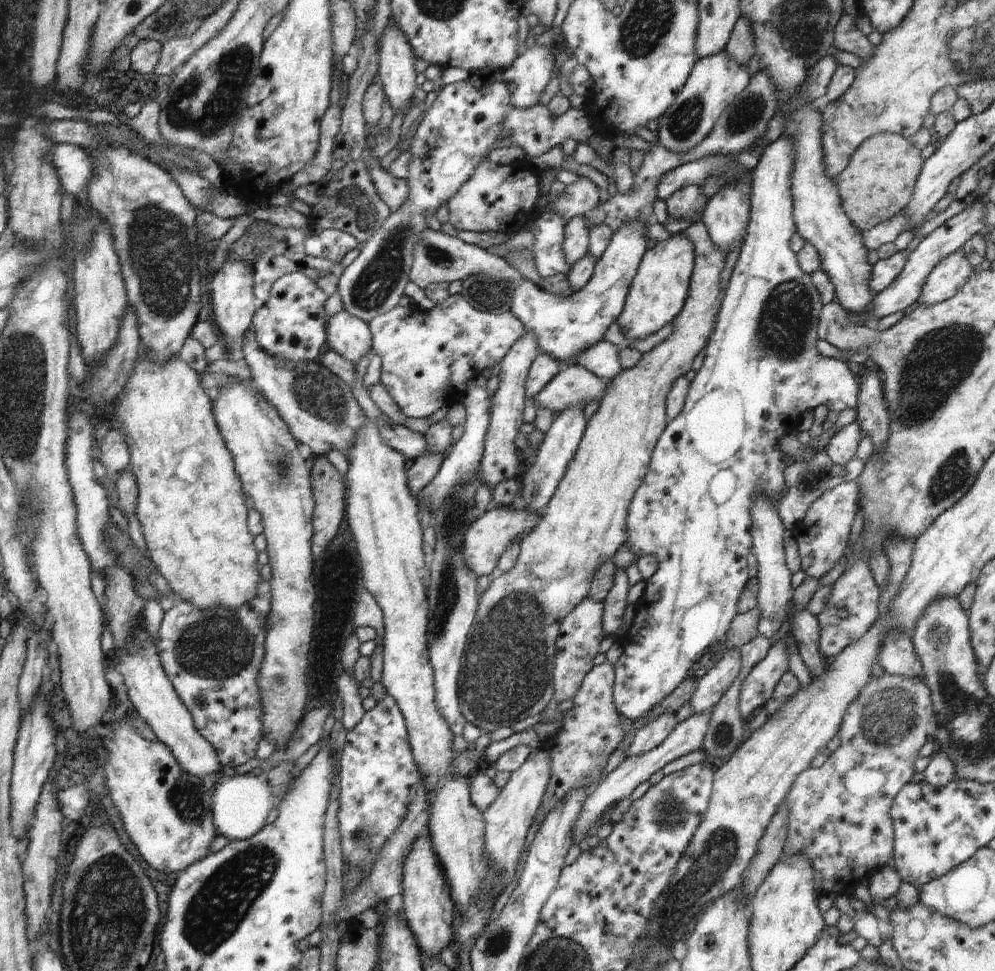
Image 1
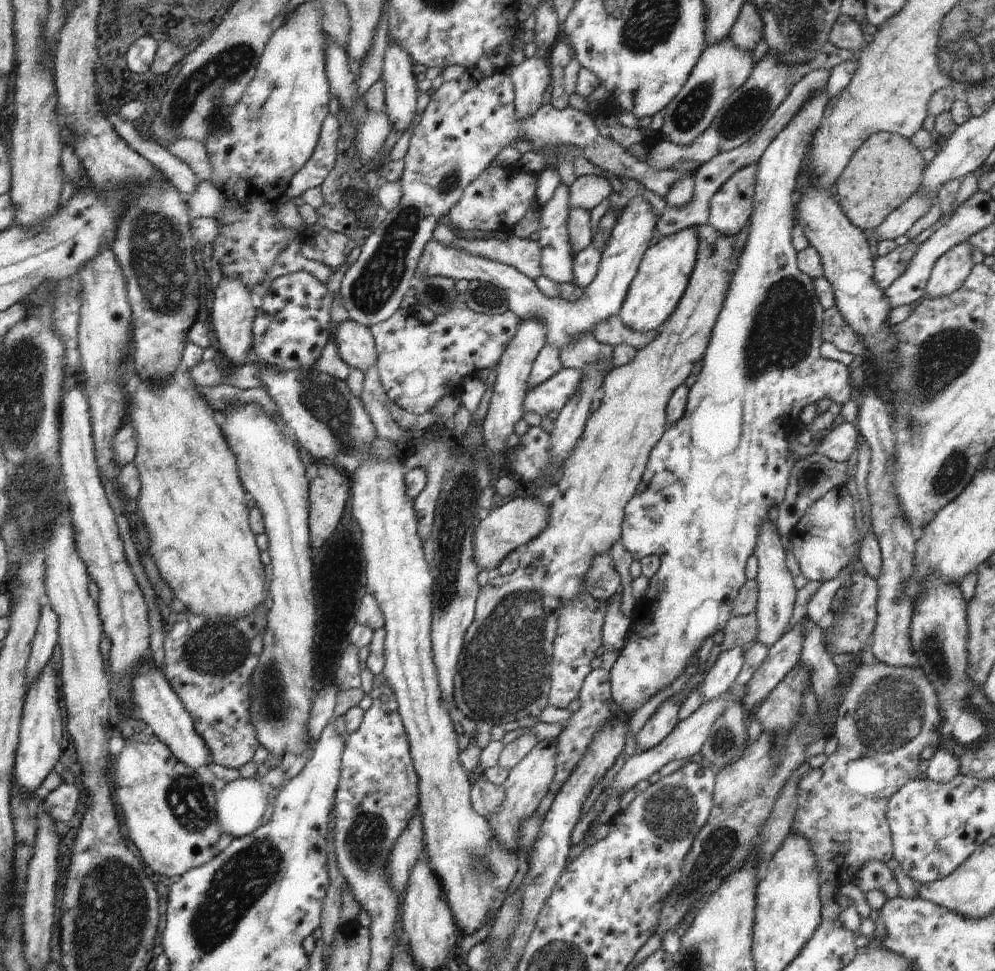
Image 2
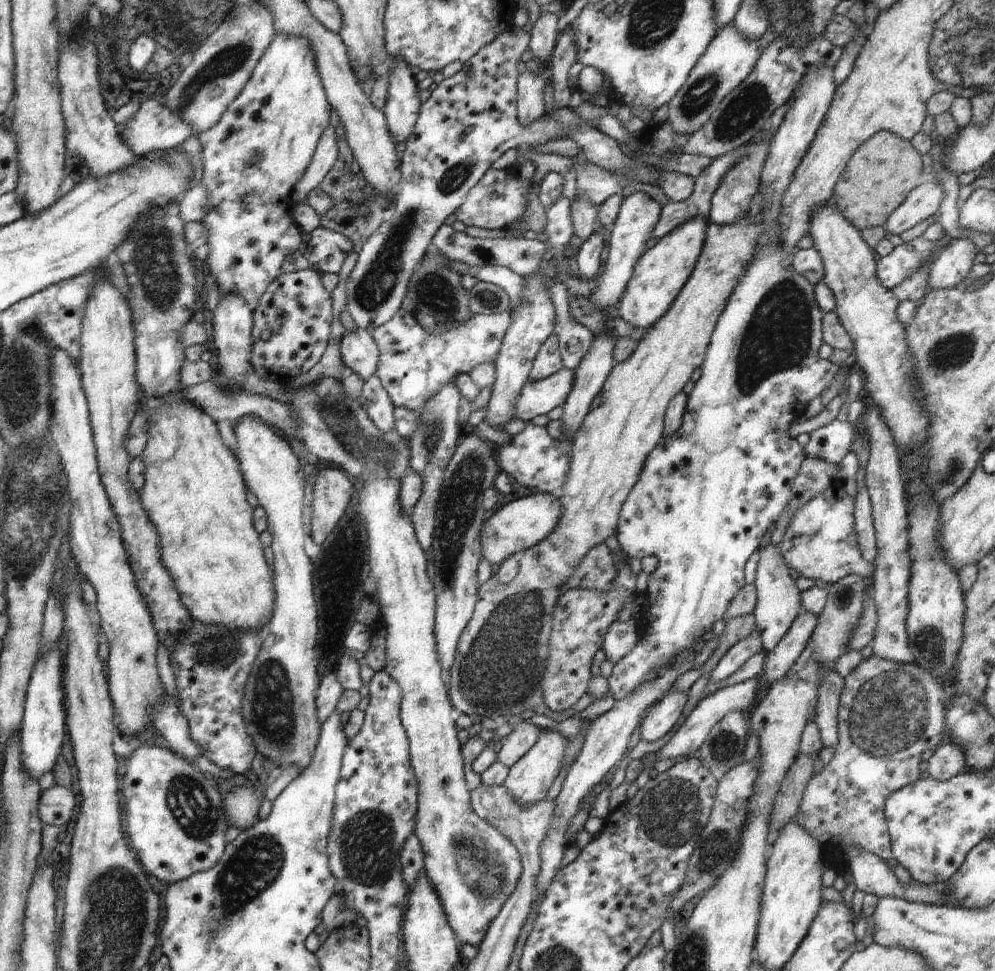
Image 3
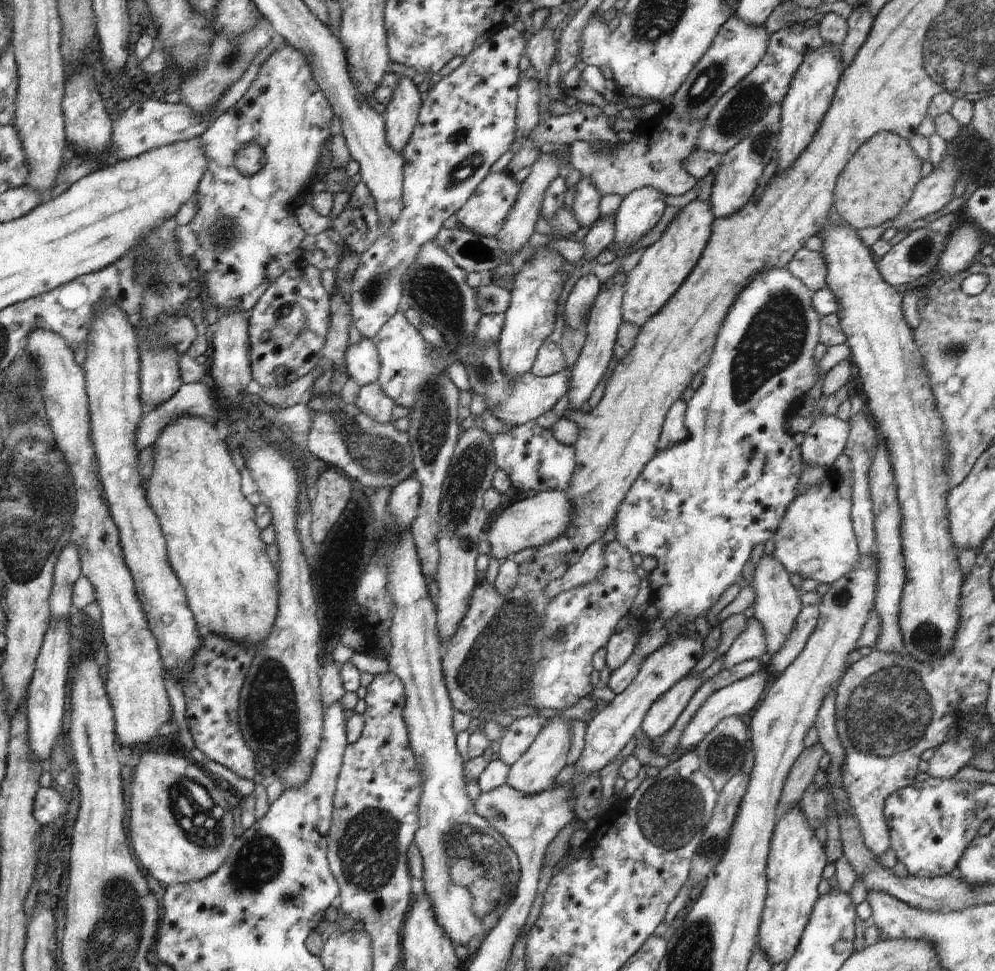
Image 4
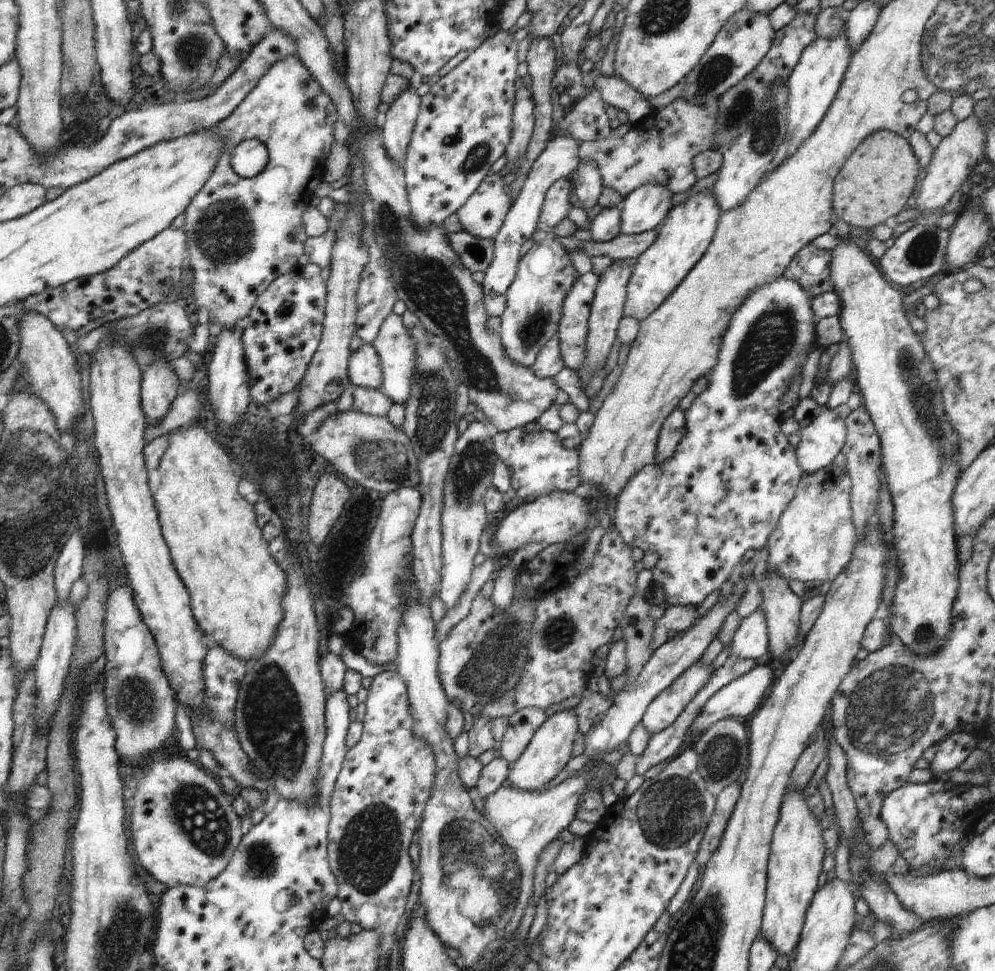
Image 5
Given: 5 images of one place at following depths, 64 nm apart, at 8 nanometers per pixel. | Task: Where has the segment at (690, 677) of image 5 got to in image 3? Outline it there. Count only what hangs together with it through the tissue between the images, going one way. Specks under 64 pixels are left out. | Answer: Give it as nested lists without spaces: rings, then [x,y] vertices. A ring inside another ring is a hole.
[[[675,692],[662,698],[642,722],[640,732],[644,742],[656,742],[670,734],[682,721],[682,711],[687,702],[687,693]]]

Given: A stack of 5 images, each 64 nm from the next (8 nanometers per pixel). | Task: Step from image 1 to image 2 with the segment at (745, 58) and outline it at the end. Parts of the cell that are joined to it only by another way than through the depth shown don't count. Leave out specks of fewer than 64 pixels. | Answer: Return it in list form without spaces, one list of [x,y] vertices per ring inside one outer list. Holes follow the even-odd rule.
[[[745,2],[740,15],[732,28],[729,40],[740,51],[753,53],[757,44],[762,39],[762,20],[751,3]]]

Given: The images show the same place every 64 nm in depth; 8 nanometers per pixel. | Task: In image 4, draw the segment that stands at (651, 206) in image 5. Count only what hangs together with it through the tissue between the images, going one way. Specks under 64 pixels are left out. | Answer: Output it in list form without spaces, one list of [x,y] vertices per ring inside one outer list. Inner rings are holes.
[[[643,187],[623,198],[615,220],[613,244],[619,258],[626,257],[642,238],[661,220],[665,207],[665,195],[651,187]]]

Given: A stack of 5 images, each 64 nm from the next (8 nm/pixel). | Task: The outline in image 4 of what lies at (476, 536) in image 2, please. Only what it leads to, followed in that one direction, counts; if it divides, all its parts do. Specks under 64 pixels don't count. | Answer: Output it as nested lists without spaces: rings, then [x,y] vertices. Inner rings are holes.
[[[543,491],[508,506],[491,526],[486,528],[483,535],[490,544],[489,558],[505,561],[524,549],[542,547],[554,541],[569,526],[572,516],[573,507],[565,492],[561,491]]]

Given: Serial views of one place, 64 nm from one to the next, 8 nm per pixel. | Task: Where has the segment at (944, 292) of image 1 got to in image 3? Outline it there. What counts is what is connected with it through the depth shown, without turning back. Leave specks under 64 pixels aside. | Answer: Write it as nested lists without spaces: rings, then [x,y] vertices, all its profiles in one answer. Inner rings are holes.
[[[968,238],[954,239],[933,260],[928,290],[951,290],[969,278],[977,252],[975,245]]]

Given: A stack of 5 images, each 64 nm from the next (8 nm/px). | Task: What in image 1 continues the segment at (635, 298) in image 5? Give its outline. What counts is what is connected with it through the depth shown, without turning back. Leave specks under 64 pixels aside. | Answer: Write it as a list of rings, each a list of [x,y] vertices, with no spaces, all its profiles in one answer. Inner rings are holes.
[[[674,234],[667,240],[652,243],[643,254],[636,276],[630,283],[618,326],[628,340],[644,340],[674,321],[688,296],[694,268],[694,246],[684,234]]]

